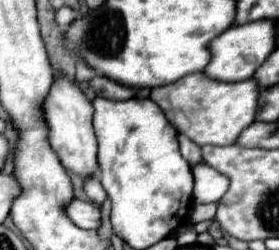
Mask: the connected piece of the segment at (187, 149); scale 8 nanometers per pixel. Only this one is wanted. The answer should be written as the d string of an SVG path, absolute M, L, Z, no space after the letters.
M179 135L179 145L181 145L181 155L187 159L187 163L191 167L203 163L203 155L201 155L199 145L193 145L193 141L189 141L185 135Z

